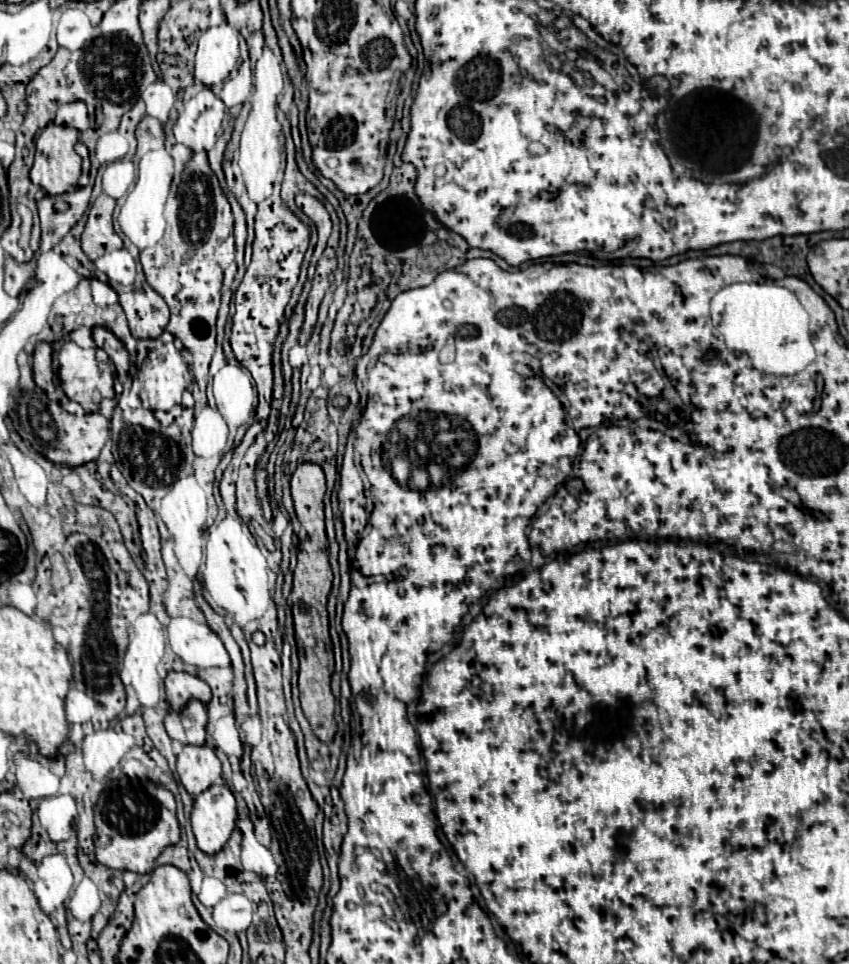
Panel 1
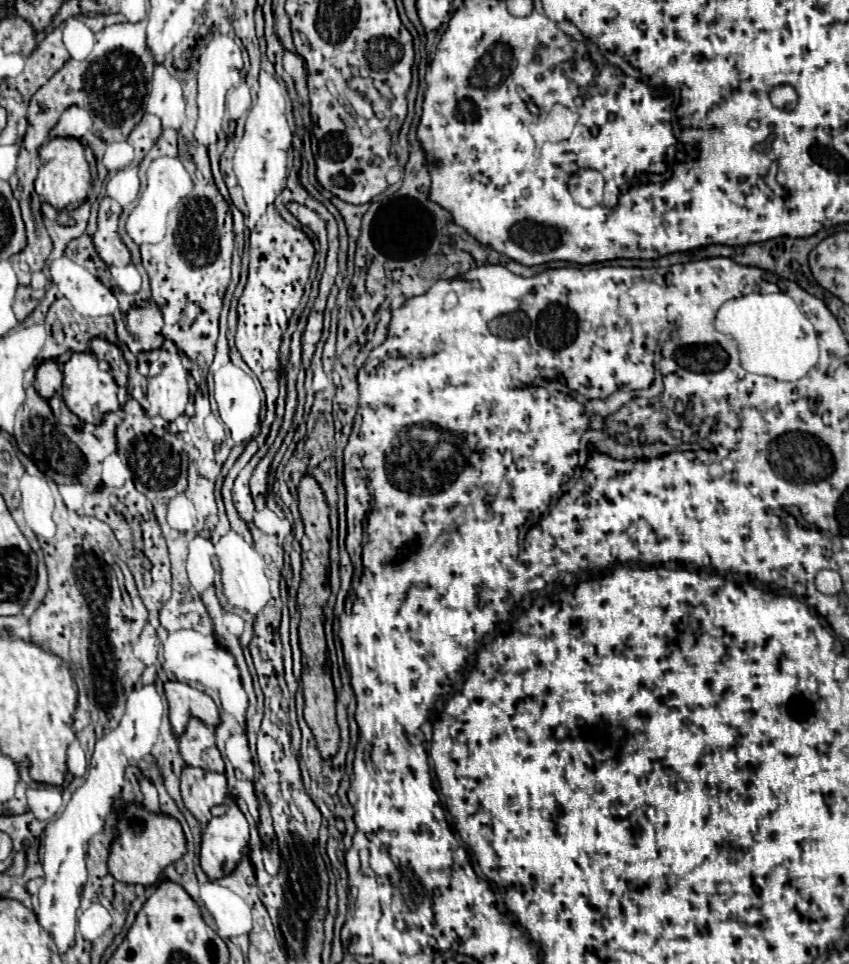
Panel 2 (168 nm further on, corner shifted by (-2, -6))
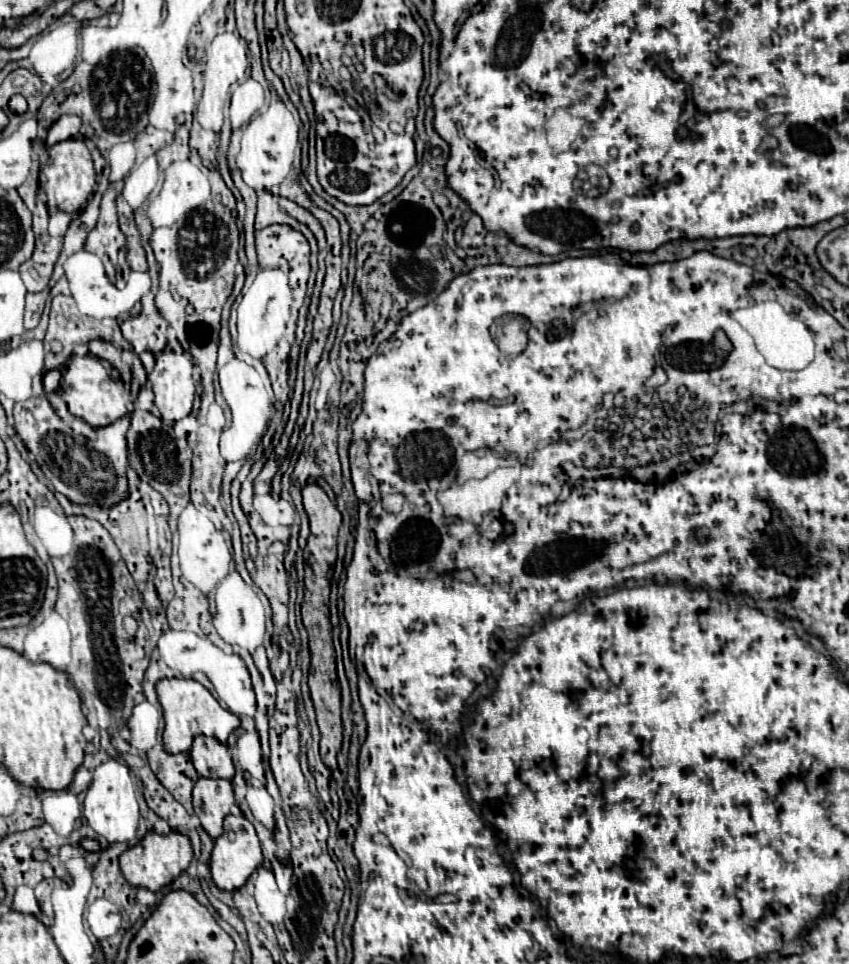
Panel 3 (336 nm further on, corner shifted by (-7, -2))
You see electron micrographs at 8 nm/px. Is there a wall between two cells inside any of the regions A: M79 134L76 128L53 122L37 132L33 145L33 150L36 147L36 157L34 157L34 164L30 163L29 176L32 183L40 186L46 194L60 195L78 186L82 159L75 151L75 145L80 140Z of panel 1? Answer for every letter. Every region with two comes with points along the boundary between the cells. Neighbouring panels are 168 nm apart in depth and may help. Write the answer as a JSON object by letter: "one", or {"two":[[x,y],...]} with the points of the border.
{"A":"one"}

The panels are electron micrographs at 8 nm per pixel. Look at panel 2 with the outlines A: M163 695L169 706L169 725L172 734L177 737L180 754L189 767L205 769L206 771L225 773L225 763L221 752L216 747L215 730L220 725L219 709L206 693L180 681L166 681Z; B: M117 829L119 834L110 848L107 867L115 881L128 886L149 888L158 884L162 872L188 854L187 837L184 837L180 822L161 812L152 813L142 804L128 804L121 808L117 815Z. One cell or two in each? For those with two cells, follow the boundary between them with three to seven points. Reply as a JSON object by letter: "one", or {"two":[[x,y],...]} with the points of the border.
{"A":{"two":[[213,728],[208,727],[199,718],[193,716],[188,720],[185,731],[177,738]]},"B":"one"}

